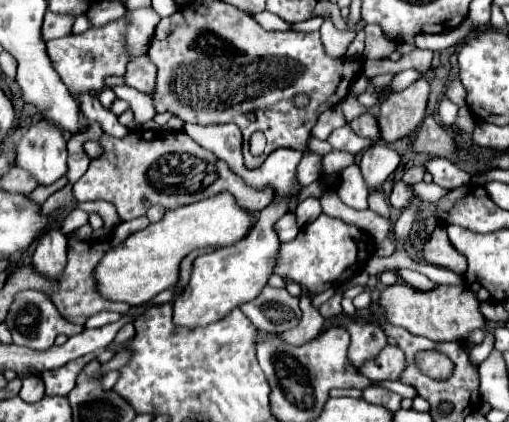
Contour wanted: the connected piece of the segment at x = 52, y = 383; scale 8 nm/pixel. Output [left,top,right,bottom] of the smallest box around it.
[39,355,95,395]

